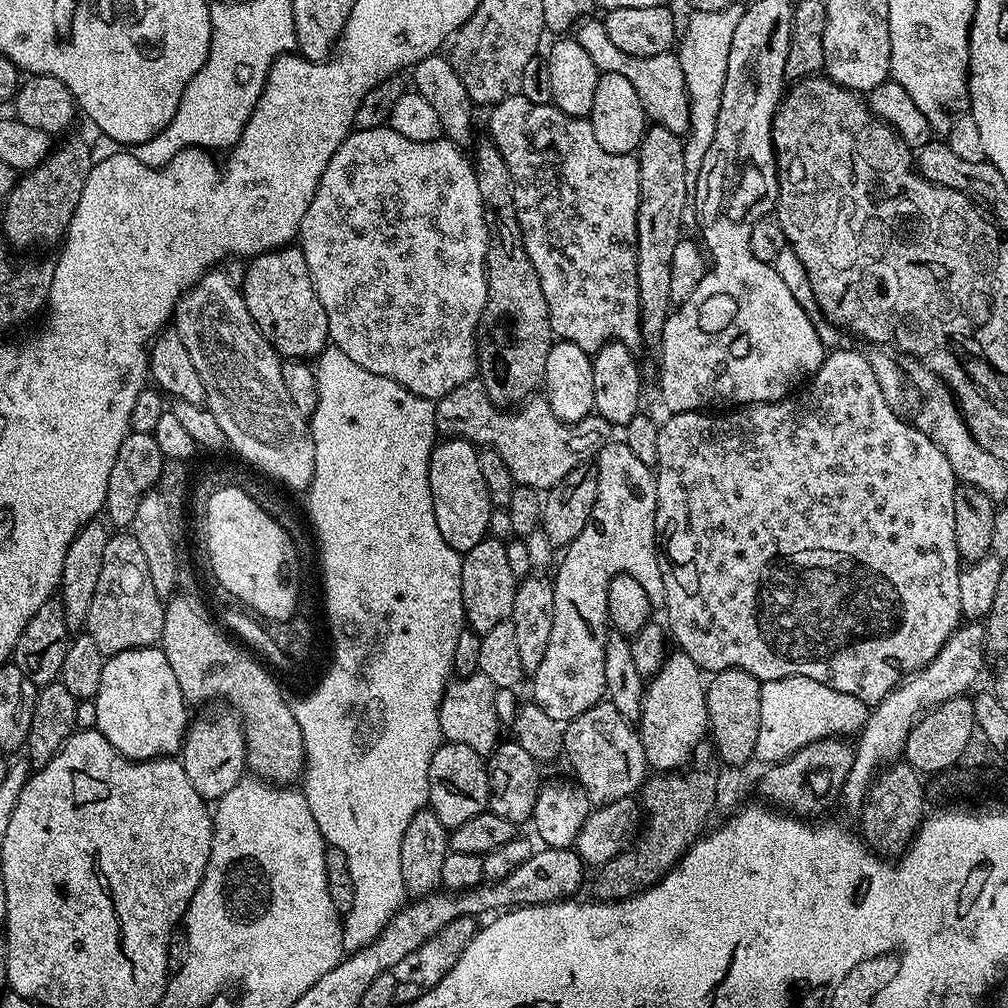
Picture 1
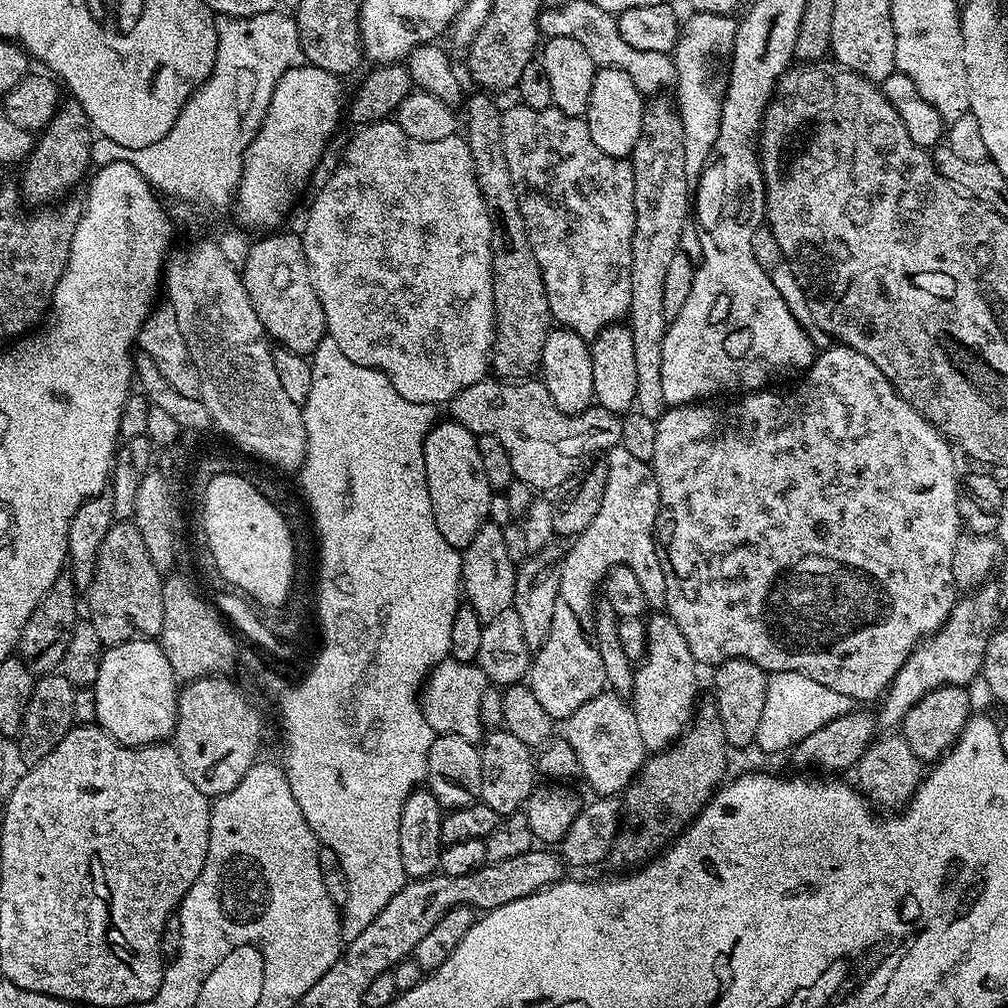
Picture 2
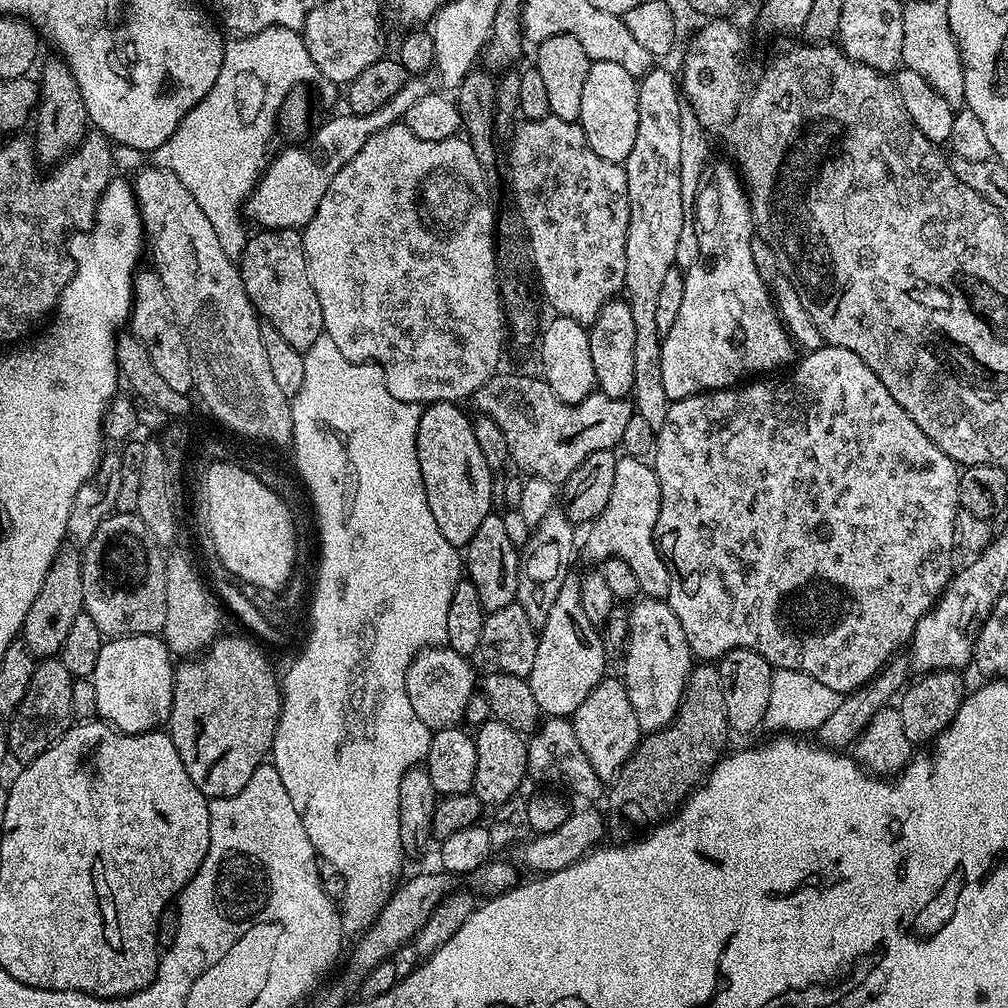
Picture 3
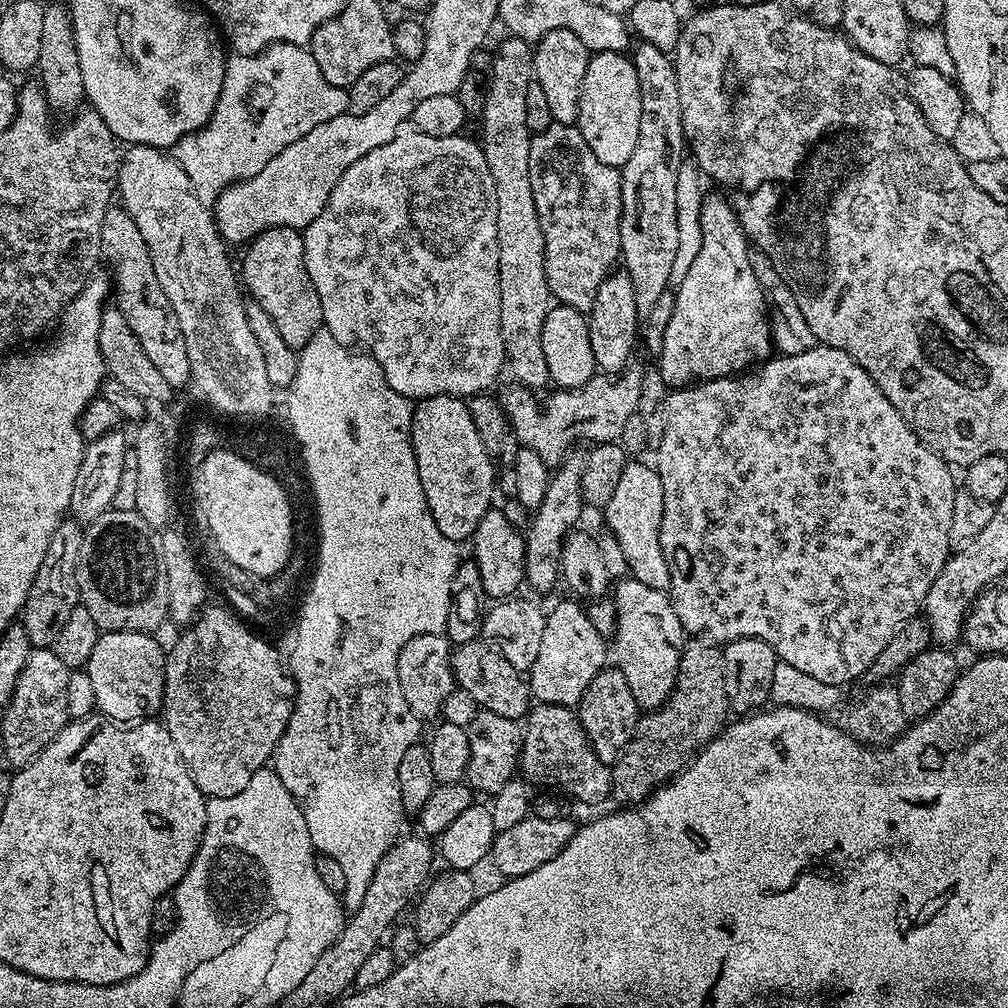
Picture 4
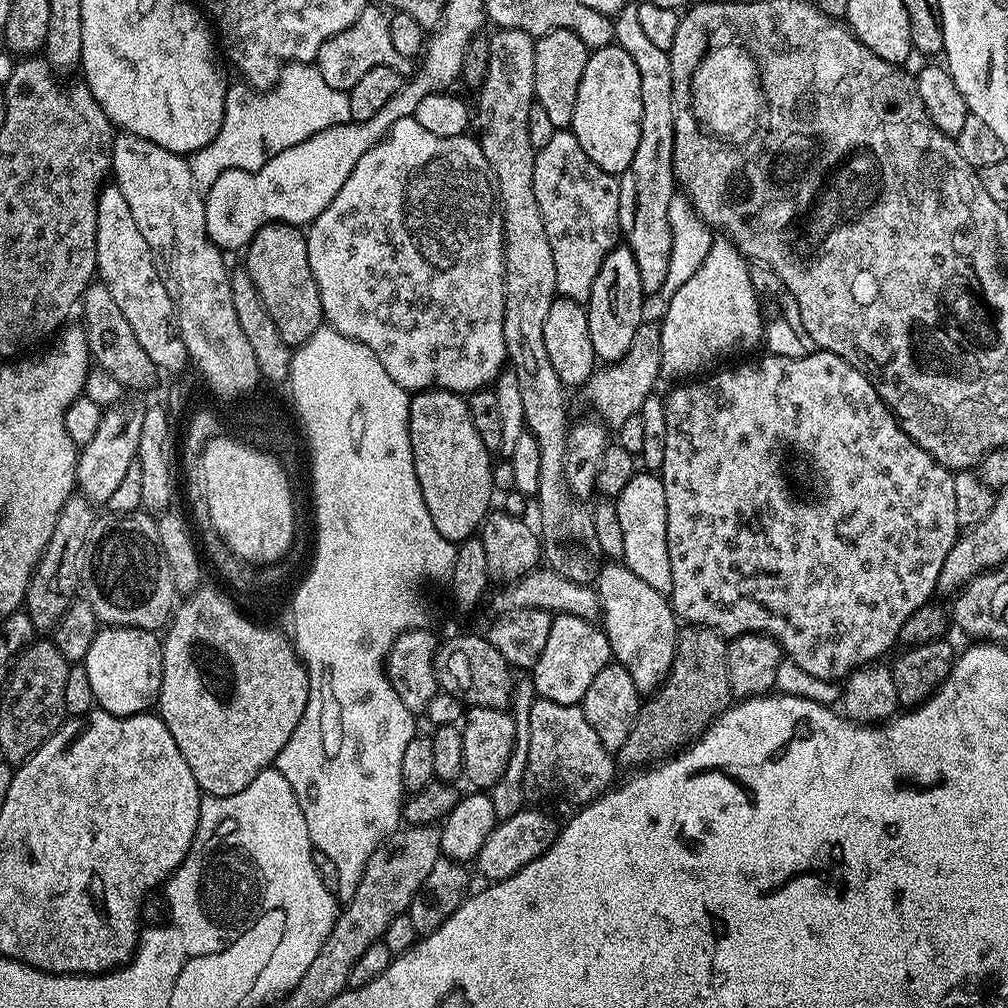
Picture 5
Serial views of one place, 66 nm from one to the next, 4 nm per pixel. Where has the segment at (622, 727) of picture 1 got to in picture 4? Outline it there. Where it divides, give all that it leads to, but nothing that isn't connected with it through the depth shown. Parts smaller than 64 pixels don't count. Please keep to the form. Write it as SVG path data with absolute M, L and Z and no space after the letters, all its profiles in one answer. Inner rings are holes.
M605 666L594 682L586 686L586 694L582 694L578 705L578 715L594 754L598 754L602 763L611 766L620 759L625 746L632 741L642 710L634 702L634 694L626 683L626 674L622 674L615 666Z

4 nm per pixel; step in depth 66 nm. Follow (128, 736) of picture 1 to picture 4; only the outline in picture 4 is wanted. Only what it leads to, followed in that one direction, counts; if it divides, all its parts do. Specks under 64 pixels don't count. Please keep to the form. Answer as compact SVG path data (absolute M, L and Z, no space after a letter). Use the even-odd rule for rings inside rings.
M101 632L93 653L90 655L86 670L94 686L96 707L107 719L127 726L155 717L164 707L164 662L165 649L160 649L155 635L146 632Z

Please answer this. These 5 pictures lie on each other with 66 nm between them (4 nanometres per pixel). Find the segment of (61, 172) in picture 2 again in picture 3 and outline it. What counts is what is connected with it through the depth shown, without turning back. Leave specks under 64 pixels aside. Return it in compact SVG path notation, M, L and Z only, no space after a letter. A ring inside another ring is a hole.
M52 54L48 61L38 68L40 86L40 103L34 113L36 136L34 135L34 151L41 165L52 166L62 161L74 151L90 130L90 121L86 102L82 102L82 94L78 90L78 82L70 70L68 63L59 55Z

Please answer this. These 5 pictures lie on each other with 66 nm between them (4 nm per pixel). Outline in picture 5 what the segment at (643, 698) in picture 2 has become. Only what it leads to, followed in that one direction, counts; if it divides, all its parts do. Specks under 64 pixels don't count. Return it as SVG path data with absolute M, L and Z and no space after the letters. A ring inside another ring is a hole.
M608 562L594 581L600 596L602 631L612 647L615 663L621 664L634 678L641 694L651 694L664 683L676 653L678 617L672 610L669 597L654 590L623 562Z

